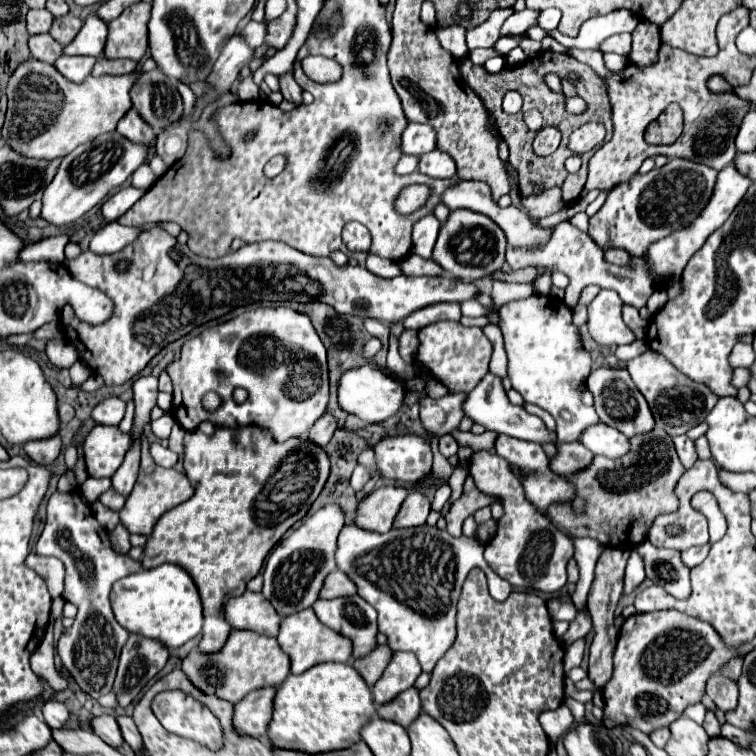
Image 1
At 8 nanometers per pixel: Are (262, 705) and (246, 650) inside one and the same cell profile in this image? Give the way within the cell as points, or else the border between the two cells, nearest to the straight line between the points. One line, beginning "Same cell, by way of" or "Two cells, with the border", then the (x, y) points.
Two cells, with the border (233, 705), (236, 705), (240, 700), (243, 700), (250, 692), (253, 692), (254, 690), (259, 690), (260, 688), (267, 687), (277, 688)

